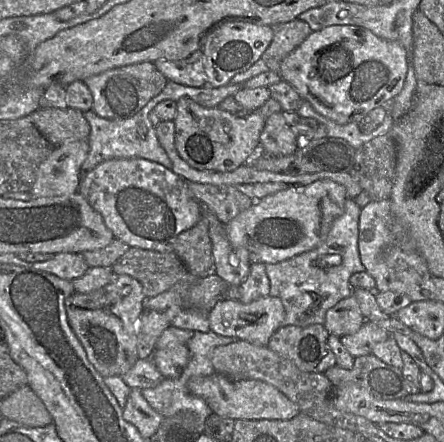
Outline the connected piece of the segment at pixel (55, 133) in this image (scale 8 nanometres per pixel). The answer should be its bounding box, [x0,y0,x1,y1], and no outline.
[29,108,90,147]

